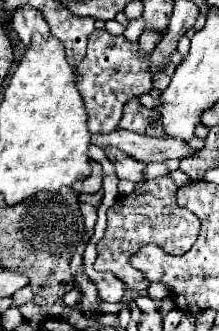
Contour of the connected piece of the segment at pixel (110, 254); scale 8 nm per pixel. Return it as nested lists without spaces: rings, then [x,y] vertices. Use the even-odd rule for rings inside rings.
[[[160,176],[134,186],[134,192],[128,196],[118,196],[114,206],[108,210],[108,226],[104,238],[96,244],[98,258],[94,262],[96,270],[108,270],[118,280],[122,280],[134,292],[146,292],[150,282],[142,272],[134,272],[130,266],[130,256],[138,246],[156,244],[172,256],[182,256],[192,248],[200,232],[200,220],[186,208],[176,202],[178,186],[170,176]]]

